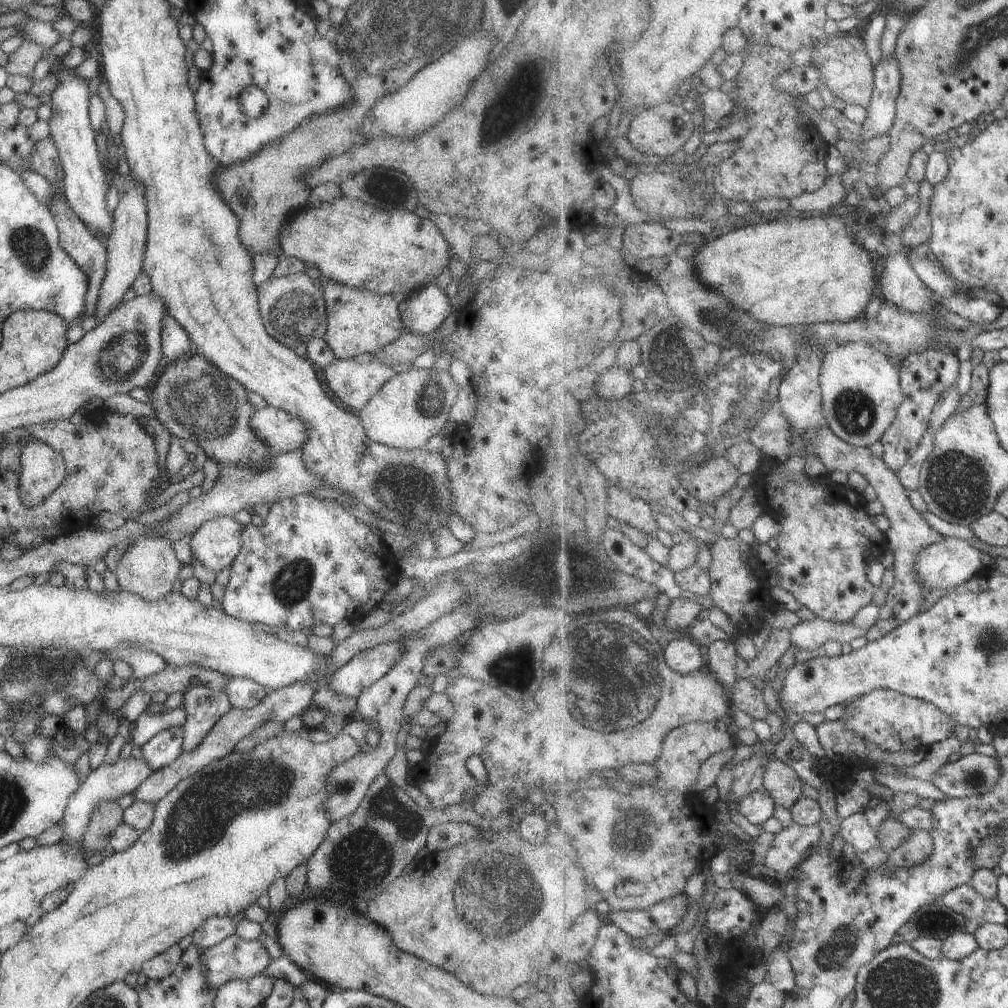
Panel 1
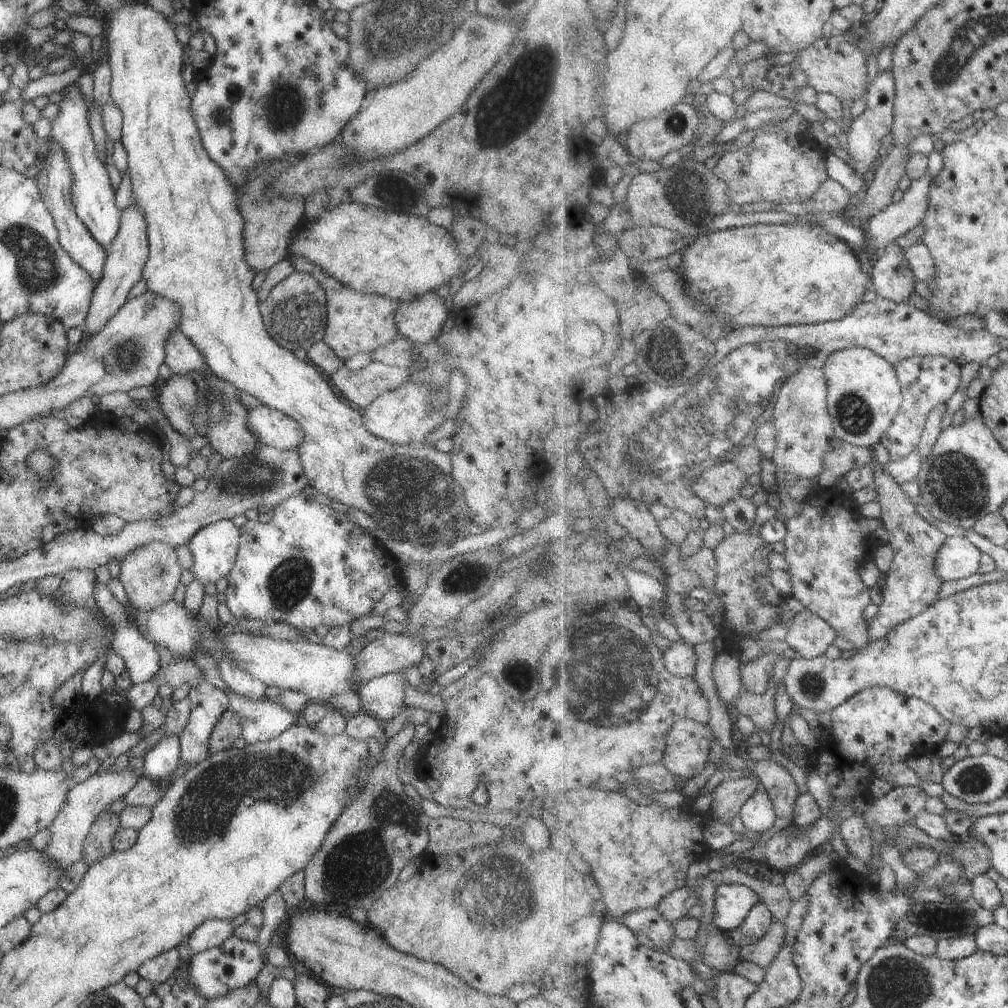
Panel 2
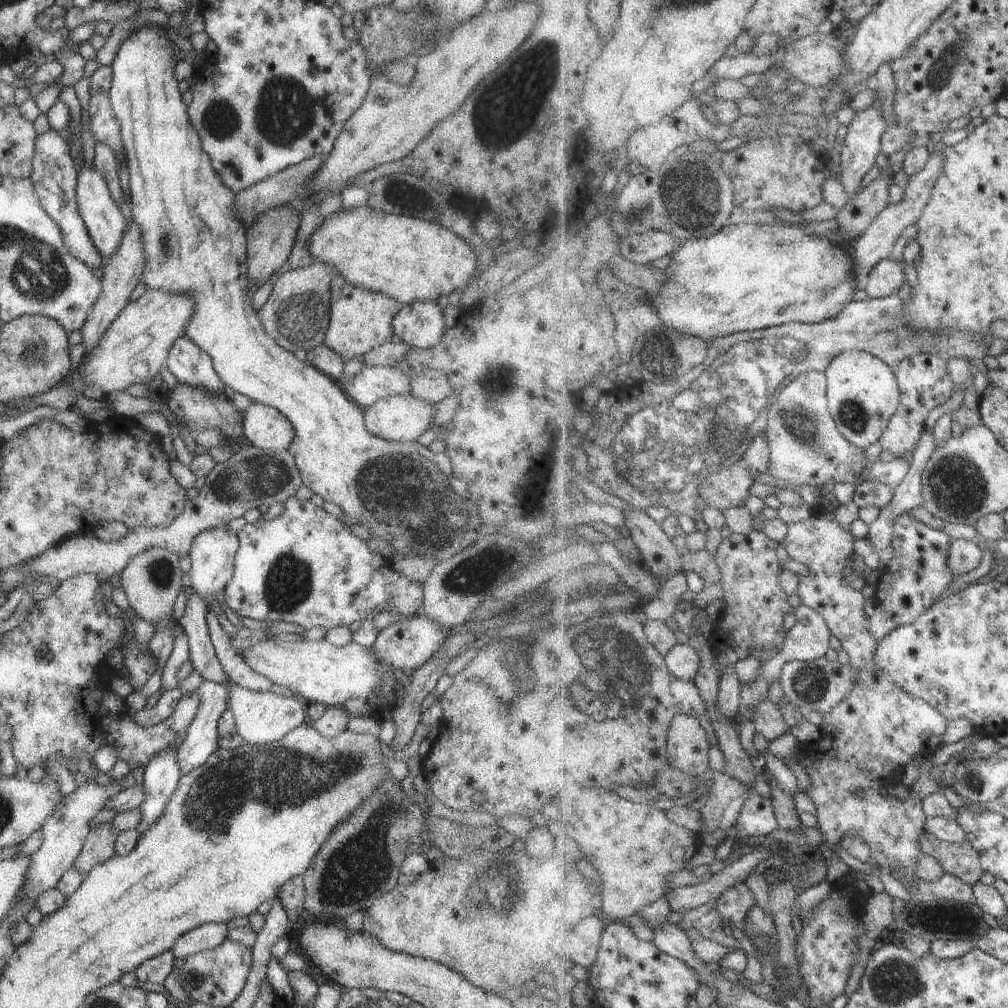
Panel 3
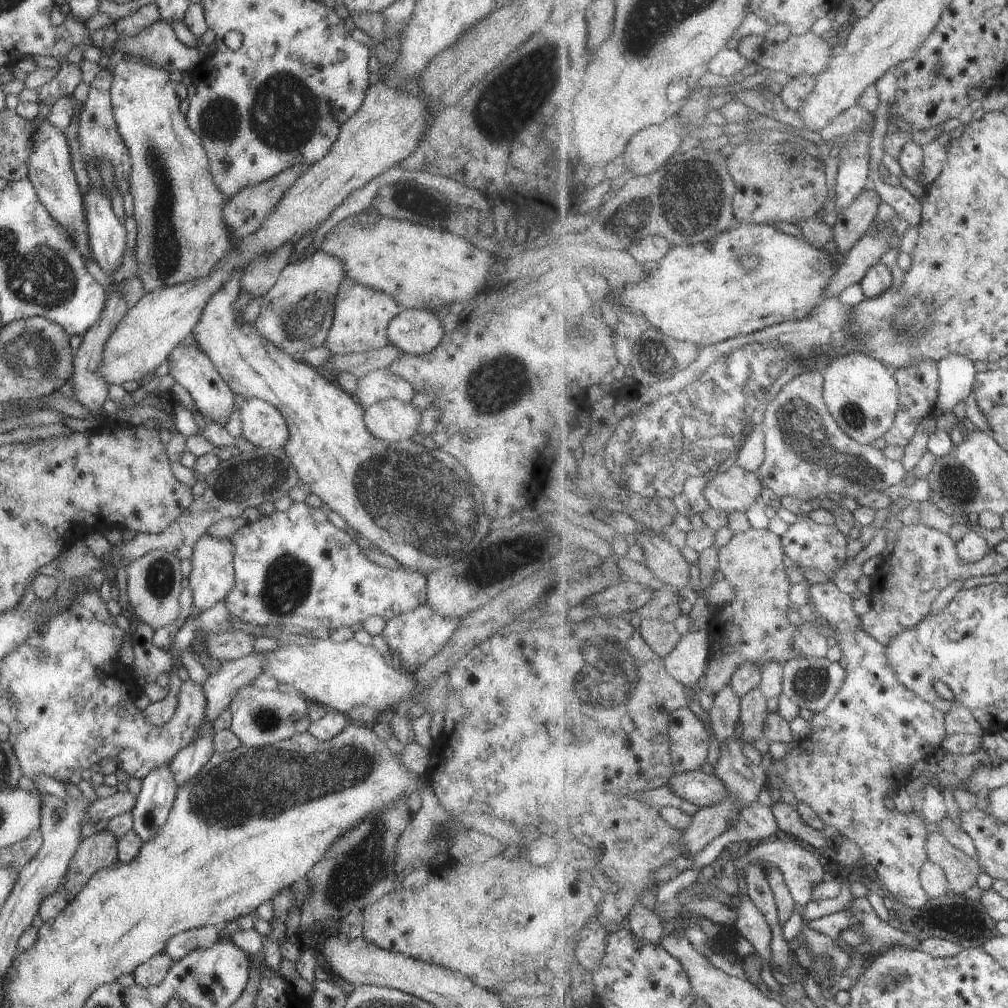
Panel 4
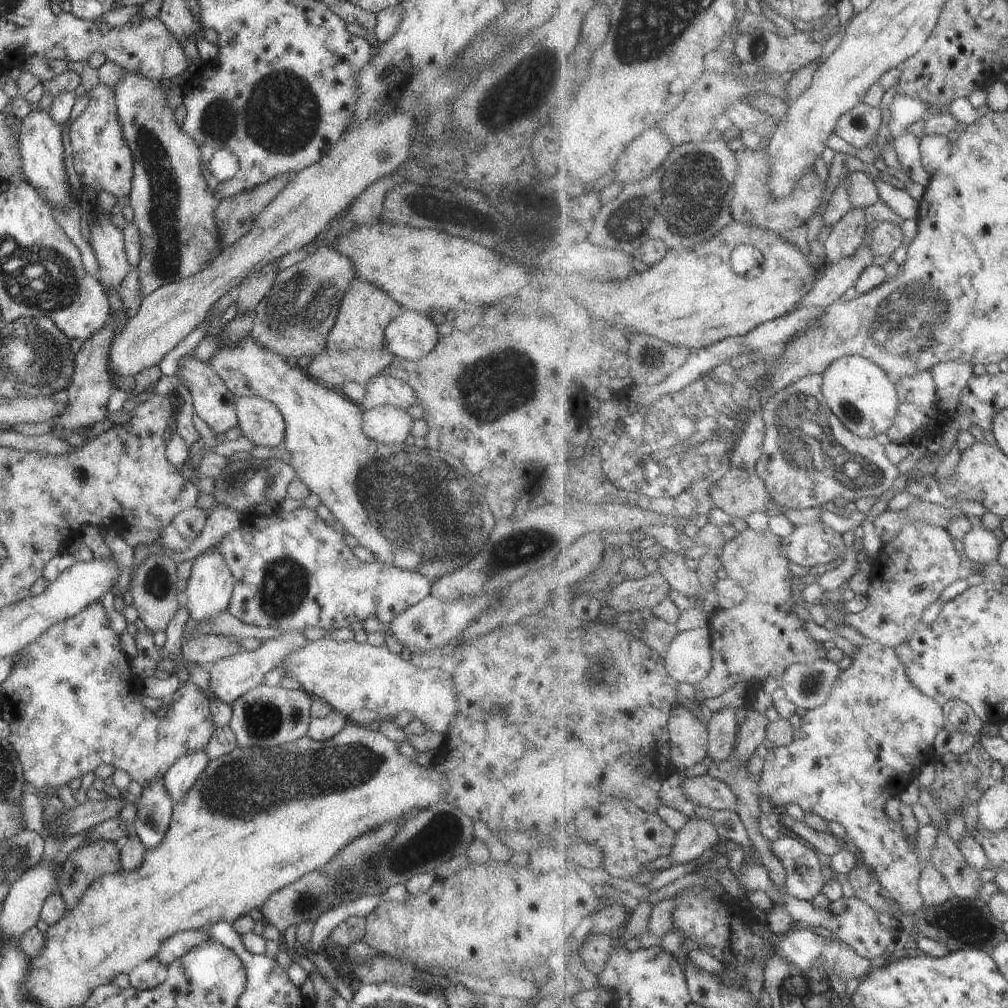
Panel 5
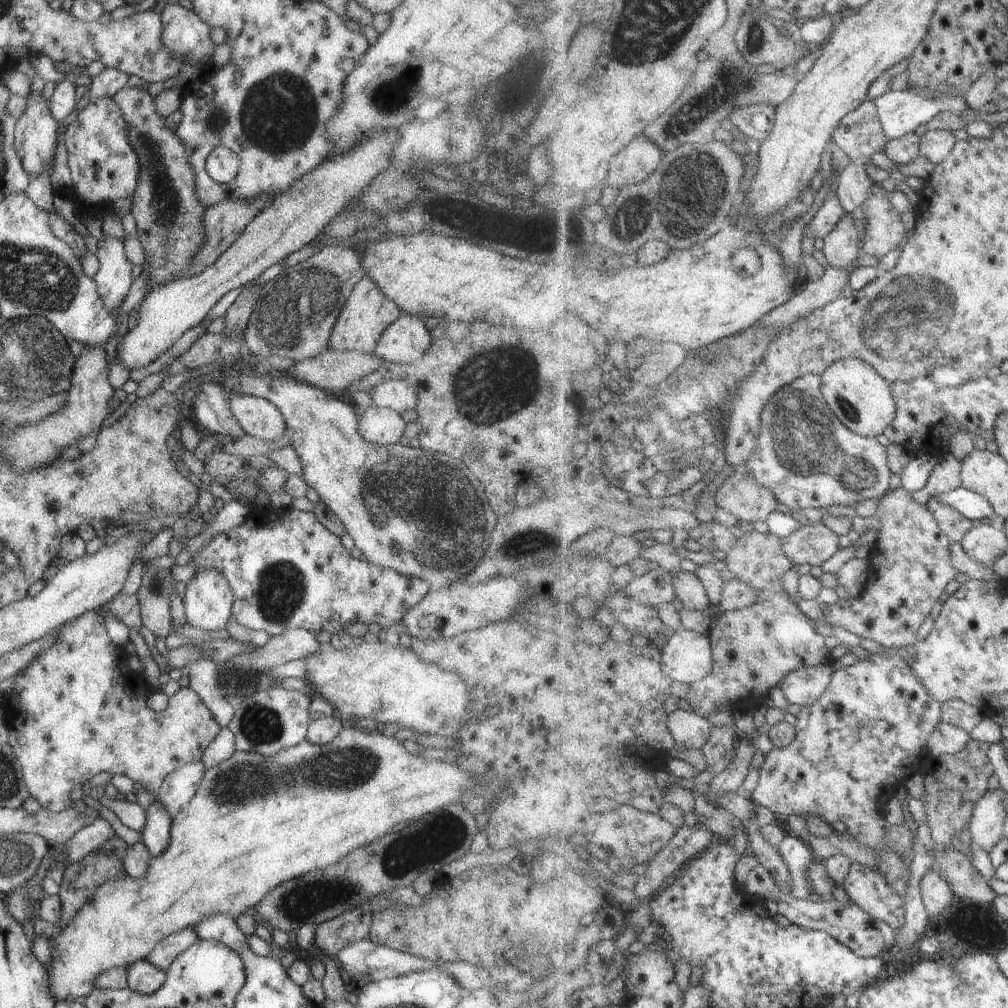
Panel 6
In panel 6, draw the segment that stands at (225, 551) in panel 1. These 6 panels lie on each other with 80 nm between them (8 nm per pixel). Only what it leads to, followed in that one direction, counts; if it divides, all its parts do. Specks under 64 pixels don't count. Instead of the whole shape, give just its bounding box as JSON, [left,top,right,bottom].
[183,567,234,630]

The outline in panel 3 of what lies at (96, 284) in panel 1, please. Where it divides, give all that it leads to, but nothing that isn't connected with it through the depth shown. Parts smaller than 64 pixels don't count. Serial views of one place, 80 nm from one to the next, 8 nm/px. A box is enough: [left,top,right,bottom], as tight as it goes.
[30,129,104,271]

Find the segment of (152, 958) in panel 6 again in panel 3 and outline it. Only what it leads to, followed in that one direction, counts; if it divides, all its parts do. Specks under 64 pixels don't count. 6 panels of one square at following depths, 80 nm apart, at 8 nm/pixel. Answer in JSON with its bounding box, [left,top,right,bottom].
[171,923,228,959]

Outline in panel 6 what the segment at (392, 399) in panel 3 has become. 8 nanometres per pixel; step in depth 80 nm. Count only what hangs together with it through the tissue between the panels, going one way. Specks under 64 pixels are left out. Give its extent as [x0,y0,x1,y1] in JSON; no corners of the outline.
[357,407,406,445]

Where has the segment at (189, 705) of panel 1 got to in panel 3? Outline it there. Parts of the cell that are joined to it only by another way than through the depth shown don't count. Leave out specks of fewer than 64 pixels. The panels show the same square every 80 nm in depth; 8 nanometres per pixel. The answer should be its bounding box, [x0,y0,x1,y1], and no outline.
[176,680,229,775]

